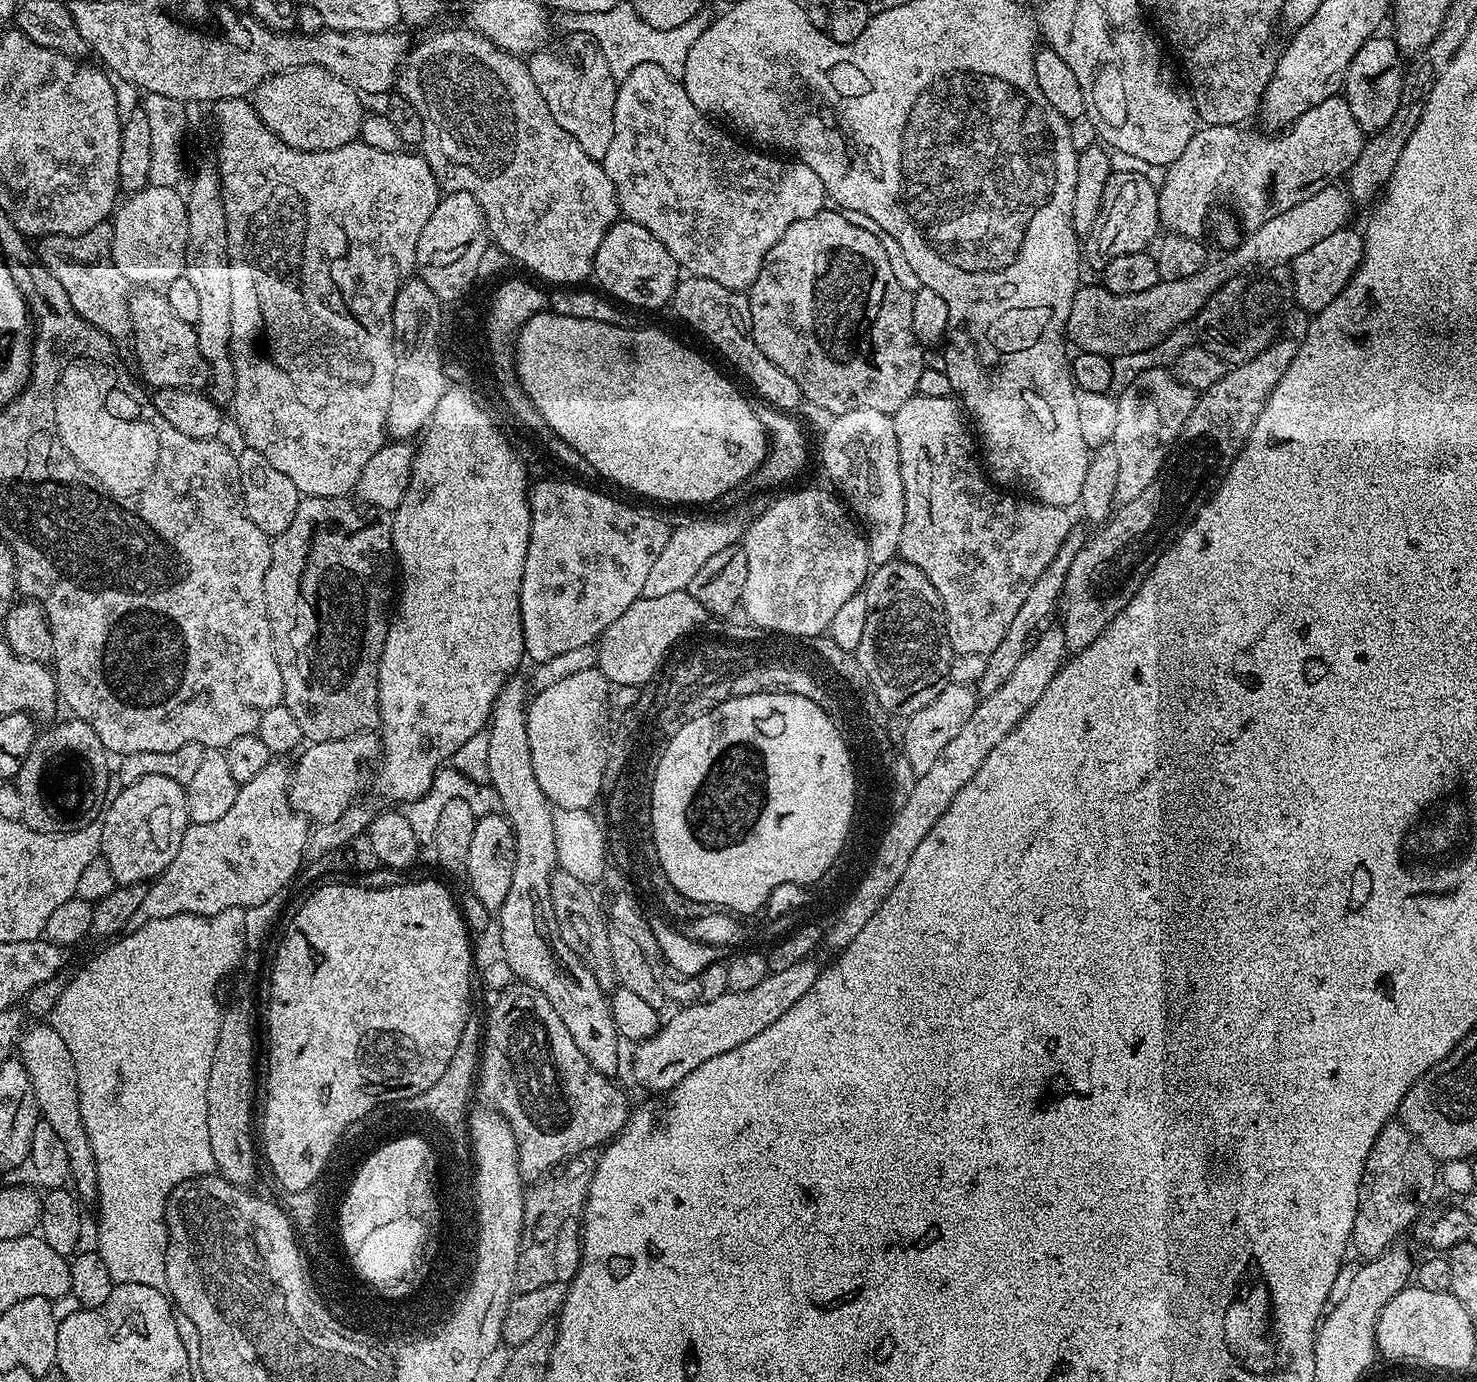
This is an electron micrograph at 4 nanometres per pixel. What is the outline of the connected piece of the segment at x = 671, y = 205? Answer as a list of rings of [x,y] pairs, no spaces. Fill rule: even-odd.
[[[641,64],[630,74],[626,74],[624,80],[619,81],[614,102],[614,138],[610,138],[610,150],[606,150],[606,158],[602,163],[610,182],[614,182],[621,213],[627,219],[646,226],[646,230],[650,230],[650,234],[654,234],[654,238],[658,238],[658,242],[662,242],[662,246],[670,250],[672,257],[687,275],[710,278],[710,282],[718,282],[727,288],[747,290],[758,278],[758,270],[762,270],[762,262],[766,254],[770,254],[778,238],[782,238],[782,234],[786,234],[786,230],[790,230],[794,222],[802,222],[802,218],[814,218],[814,214],[825,211],[826,193],[822,178],[818,178],[818,174],[814,174],[814,170],[810,170],[810,166],[806,166],[801,160],[781,158],[779,155],[757,150],[747,143],[739,144],[734,137],[723,132],[723,127],[720,129],[715,126],[720,127],[700,112],[694,102],[690,102],[690,94],[686,94],[683,83],[677,77],[666,74],[666,70],[662,70],[662,66],[657,64]]]

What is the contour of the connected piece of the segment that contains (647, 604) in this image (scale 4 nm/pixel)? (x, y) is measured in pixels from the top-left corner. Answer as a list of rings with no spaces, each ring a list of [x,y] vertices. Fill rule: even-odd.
[[[687,590],[674,594],[661,594],[659,598],[646,598],[633,602],[630,610],[618,618],[605,631],[598,641],[596,662],[600,673],[607,678],[609,685],[621,684],[646,685],[652,675],[661,671],[662,665],[669,659],[675,644],[687,632],[692,632],[710,614]]]

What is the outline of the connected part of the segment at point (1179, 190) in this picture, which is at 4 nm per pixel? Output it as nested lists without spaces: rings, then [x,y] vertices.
[[[1343,95],[1331,96],[1326,98],[1326,102],[1318,102],[1318,106],[1306,110],[1306,114],[1299,116],[1287,130],[1279,134],[1255,136],[1252,132],[1240,131],[1244,130],[1231,124],[1197,127],[1186,150],[1178,154],[1173,164],[1167,165],[1164,181],[1158,186],[1158,214],[1161,225],[1168,228],[1171,235],[1203,237],[1210,220],[1208,207],[1219,196],[1232,192],[1236,194],[1235,211],[1239,223],[1248,230],[1262,226],[1262,222],[1270,222],[1270,218],[1282,214],[1282,210],[1290,210],[1290,206],[1298,206],[1298,202],[1306,202],[1322,189],[1333,187],[1339,181],[1336,180],[1339,176],[1340,179],[1347,177],[1354,162],[1358,162],[1358,154],[1362,154],[1366,139],[1366,134],[1354,120],[1354,114],[1350,114],[1350,105]]]

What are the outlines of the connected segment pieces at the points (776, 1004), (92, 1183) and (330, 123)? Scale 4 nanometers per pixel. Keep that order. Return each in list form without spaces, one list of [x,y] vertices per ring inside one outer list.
[[[809,958],[802,962],[794,962],[794,966],[786,966],[781,972],[769,972],[768,977],[758,986],[750,990],[726,991],[721,997],[713,1000],[703,1000],[689,1003],[687,1006],[677,1007],[677,1012],[672,1017],[665,1019],[658,1031],[648,1040],[641,1040],[635,1045],[636,1053],[632,1056],[632,1076],[648,1092],[663,1094],[669,1092],[690,1070],[702,1066],[702,1062],[708,1062],[710,1058],[716,1058],[718,1054],[724,1054],[726,1050],[734,1050],[734,1046],[742,1046],[742,1042],[750,1042],[754,1034],[760,1034],[770,1026],[770,1022],[776,1022],[778,1018],[806,994],[814,986],[814,982],[820,977],[821,965],[815,964],[815,959]]]
[[[36,1022],[21,1035],[18,1041],[18,1059],[26,1066],[26,1074],[30,1074],[30,1082],[34,1086],[34,1098],[39,1115],[54,1131],[58,1138],[66,1142],[66,1158],[70,1158],[70,1184],[81,1201],[95,1201],[98,1186],[98,1166],[94,1162],[94,1150],[90,1147],[90,1138],[86,1138],[86,1126],[80,1120],[80,1095],[78,1094],[78,1078],[74,1070],[74,1058],[70,1058],[70,1050],[66,1050],[66,1042],[62,1042],[62,1034],[51,1023]]]
[[[294,68],[290,72],[279,72],[262,82],[254,93],[254,107],[262,122],[282,142],[303,152],[318,152],[321,148],[341,148],[359,137],[360,124],[366,115],[366,109],[360,105],[359,99],[361,97],[355,88],[324,68]]]

